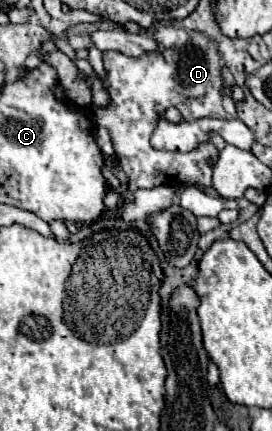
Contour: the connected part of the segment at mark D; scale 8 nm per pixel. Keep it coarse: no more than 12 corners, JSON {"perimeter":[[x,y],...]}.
{"perimeter":[[152,32],[140,58],[102,52],[110,132],[130,190],[212,186],[214,144],[150,146],[166,108],[228,118],[224,60],[204,32]]}

